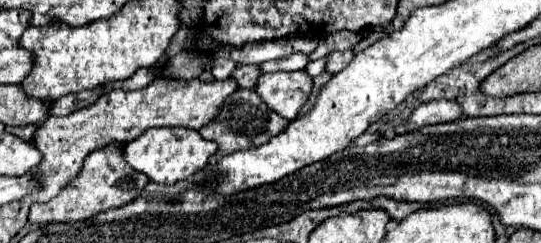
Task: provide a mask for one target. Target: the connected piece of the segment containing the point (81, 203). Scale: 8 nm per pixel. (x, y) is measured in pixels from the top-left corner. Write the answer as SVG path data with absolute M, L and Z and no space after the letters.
M97 149L89 153L85 159L85 165L81 173L65 185L65 189L51 201L47 203L33 203L29 209L29 223L31 225L49 225L49 223L75 223L75 221L85 221L101 211L109 211L115 207L123 207L131 203L133 199L139 197L143 187L149 183L147 177L141 177L141 173L129 169L121 157L121 149Z

